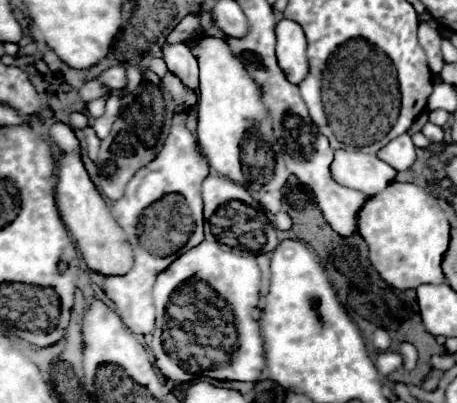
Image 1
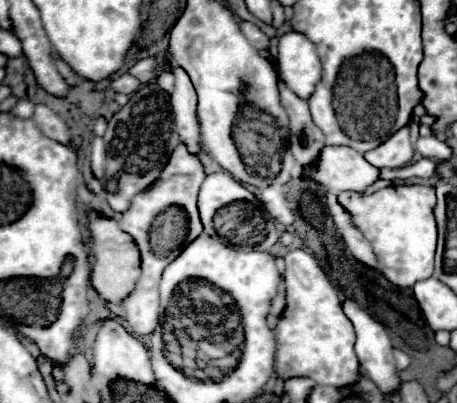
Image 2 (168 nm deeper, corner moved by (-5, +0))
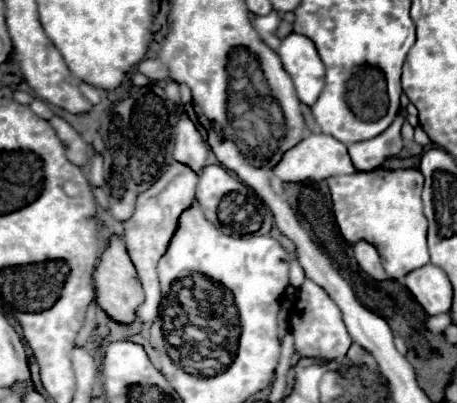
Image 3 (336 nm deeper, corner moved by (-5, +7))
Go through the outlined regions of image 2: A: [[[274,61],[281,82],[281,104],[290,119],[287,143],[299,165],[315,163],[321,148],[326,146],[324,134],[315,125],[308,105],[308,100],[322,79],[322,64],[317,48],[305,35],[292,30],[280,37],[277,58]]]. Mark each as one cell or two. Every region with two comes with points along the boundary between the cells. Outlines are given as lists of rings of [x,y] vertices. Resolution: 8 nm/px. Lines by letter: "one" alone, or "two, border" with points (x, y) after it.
A: two, border (280, 81), (298, 97), (307, 100)

